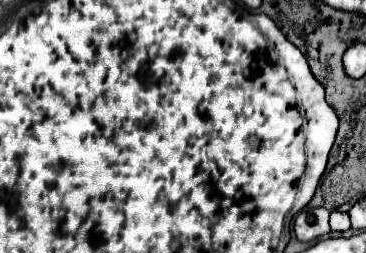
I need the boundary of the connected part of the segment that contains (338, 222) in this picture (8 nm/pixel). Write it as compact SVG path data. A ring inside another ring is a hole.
M332 211L332 215L330 215L330 227L332 227L332 231L340 231L340 233L348 231L350 229L350 217L348 217L348 213Z

